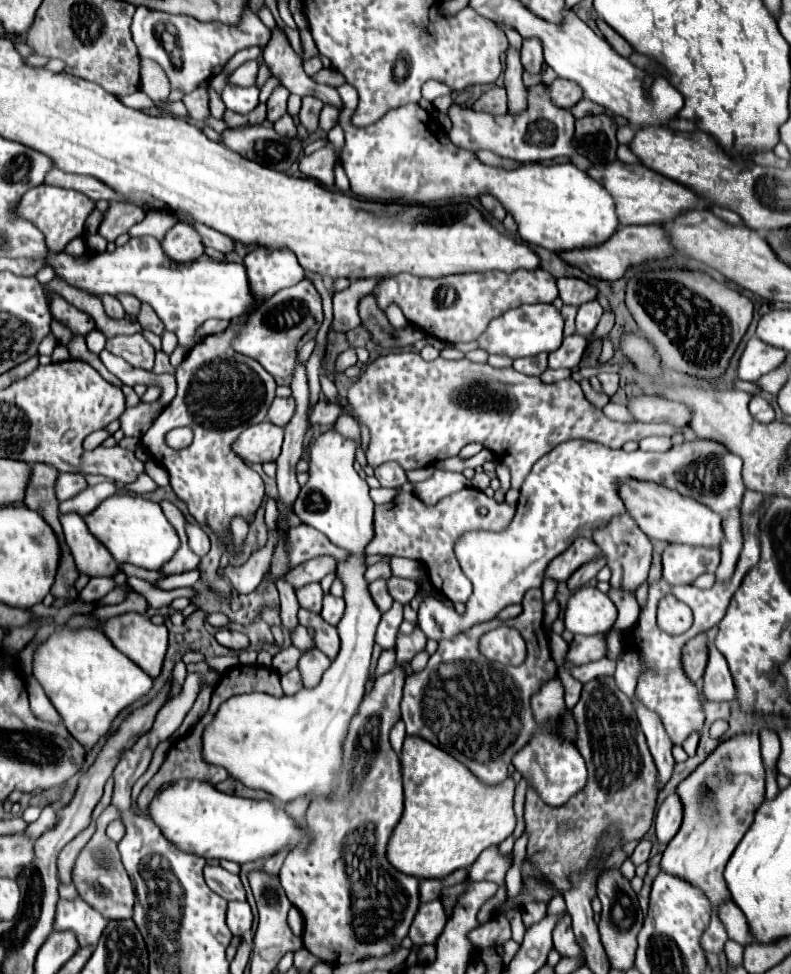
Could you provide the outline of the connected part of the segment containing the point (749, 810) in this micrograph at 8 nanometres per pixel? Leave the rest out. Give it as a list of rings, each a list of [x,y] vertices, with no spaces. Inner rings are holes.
[[[742,734],[720,742],[708,760],[680,782],[676,794],[684,804],[684,822],[678,834],[668,842],[660,866],[664,872],[676,874],[706,892],[714,906],[714,914],[702,936],[702,948],[706,952],[722,952],[728,936],[718,920],[718,906],[730,900],[722,872],[734,848],[752,826],[754,812],[764,802],[764,764],[760,758],[758,734]]]

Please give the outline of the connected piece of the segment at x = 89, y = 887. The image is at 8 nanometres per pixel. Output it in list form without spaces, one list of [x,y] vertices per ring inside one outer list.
[[[108,806],[100,818],[96,820],[96,832],[90,838],[90,842],[86,844],[86,848],[82,848],[82,852],[76,858],[76,864],[72,868],[72,882],[78,890],[78,896],[90,904],[94,910],[98,910],[106,920],[122,920],[122,918],[130,918],[132,914],[132,906],[134,906],[134,888],[132,882],[120,862],[120,854],[116,848],[116,842],[110,840],[106,836],[106,826],[108,822],[118,818],[118,810],[114,810],[114,806]]]

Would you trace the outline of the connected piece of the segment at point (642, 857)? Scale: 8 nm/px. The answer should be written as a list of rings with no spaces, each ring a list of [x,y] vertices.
[[[646,838],[638,842],[638,846],[636,846],[634,854],[630,856],[630,860],[634,862],[634,866],[640,866],[642,862],[646,862],[646,860],[648,860],[648,856],[650,856],[650,848],[652,848],[652,844],[650,844]]]

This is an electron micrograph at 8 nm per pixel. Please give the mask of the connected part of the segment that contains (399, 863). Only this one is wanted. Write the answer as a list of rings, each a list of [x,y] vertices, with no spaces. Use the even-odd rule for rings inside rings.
[[[406,736],[402,754],[402,784],[404,784],[404,812],[386,846],[388,862],[402,874],[430,880],[452,874],[458,868],[470,868],[482,850],[488,846],[500,844],[506,840],[516,826],[514,816],[514,780],[506,778],[502,786],[486,786],[476,778],[470,778],[470,772],[464,764],[454,760],[444,750],[438,750],[420,736]]]

